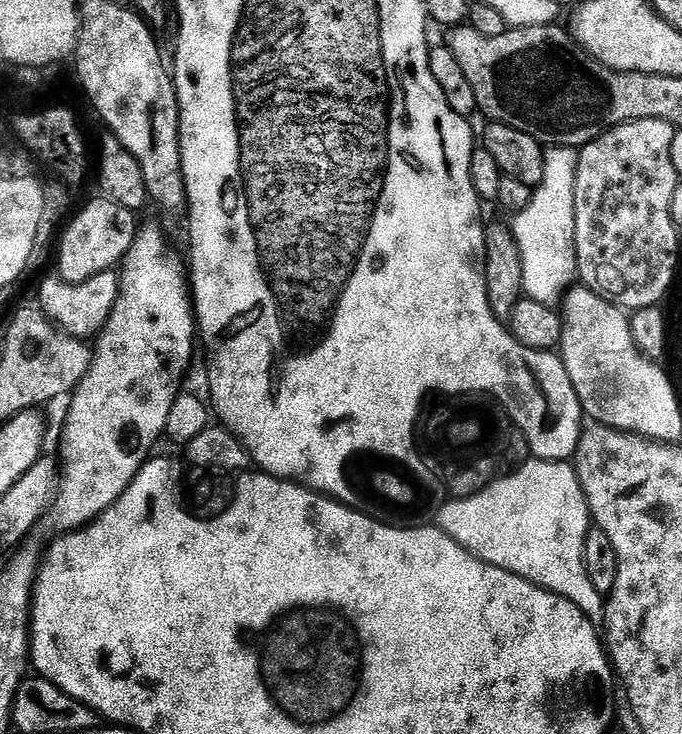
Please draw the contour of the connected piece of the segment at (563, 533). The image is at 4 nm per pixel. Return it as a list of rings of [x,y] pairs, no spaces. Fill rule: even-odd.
[[[532,458],[513,472],[513,476],[501,475],[486,490],[470,498],[449,499],[440,509],[440,531],[482,562],[518,574],[518,578],[526,578],[547,592],[565,596],[586,618],[603,621],[606,600],[590,582],[583,560],[590,513],[575,467],[559,460]]]

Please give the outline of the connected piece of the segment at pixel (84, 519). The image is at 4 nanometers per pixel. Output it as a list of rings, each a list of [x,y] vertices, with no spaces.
[[[141,227],[137,231],[136,241],[124,255],[118,275],[120,293],[114,310],[95,341],[90,370],[71,393],[72,405],[64,420],[64,441],[58,451],[58,487],[50,509],[50,520],[52,516],[52,524],[60,534],[91,524],[130,487],[141,466],[148,463],[152,447],[166,433],[170,406],[174,406],[174,398],[182,391],[180,383],[192,364],[192,347],[198,344],[190,280],[162,229]]]

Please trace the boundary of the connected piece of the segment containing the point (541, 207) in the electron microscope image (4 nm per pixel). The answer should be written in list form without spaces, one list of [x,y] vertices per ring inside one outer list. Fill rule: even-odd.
[[[549,147],[544,154],[544,169],[542,182],[536,185],[530,206],[526,210],[515,213],[511,217],[510,227],[518,242],[518,250],[522,254],[522,282],[524,296],[534,302],[551,304],[561,303],[562,297],[569,288],[573,287],[578,276],[576,266],[576,243],[574,242],[574,182],[578,170],[579,151],[574,148]]]

